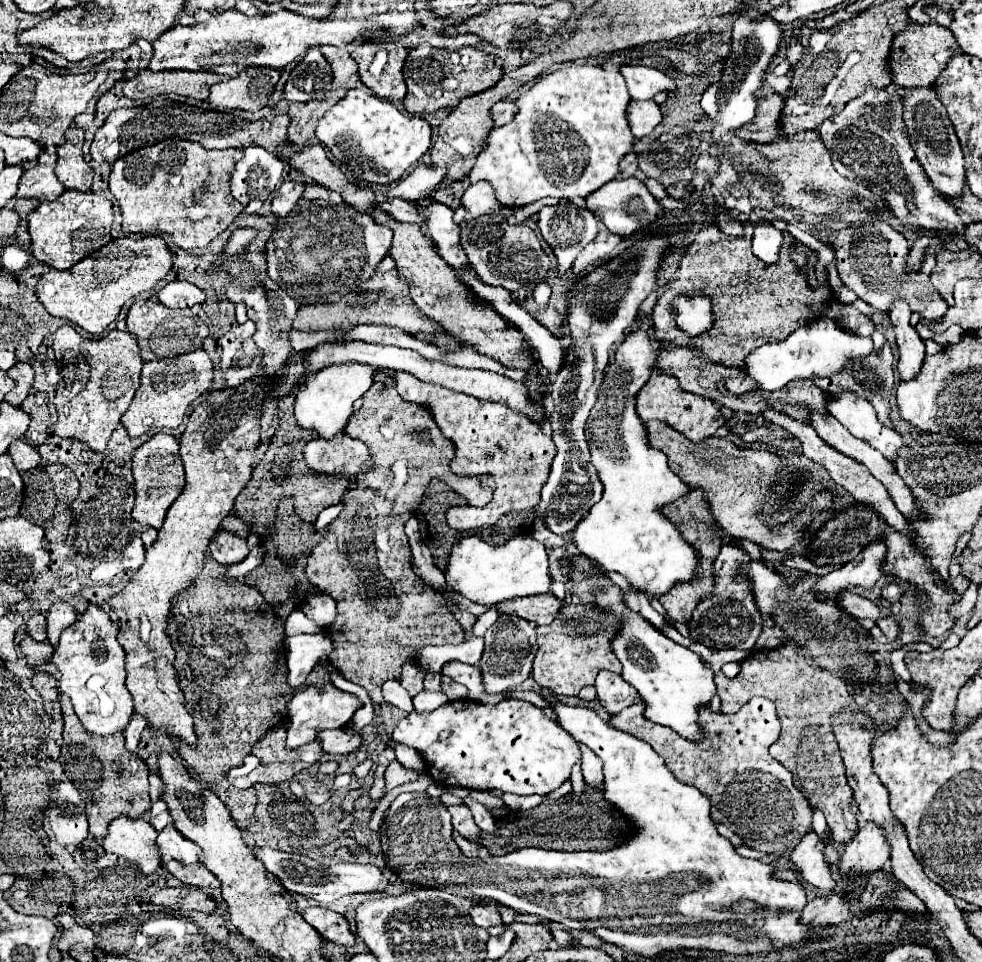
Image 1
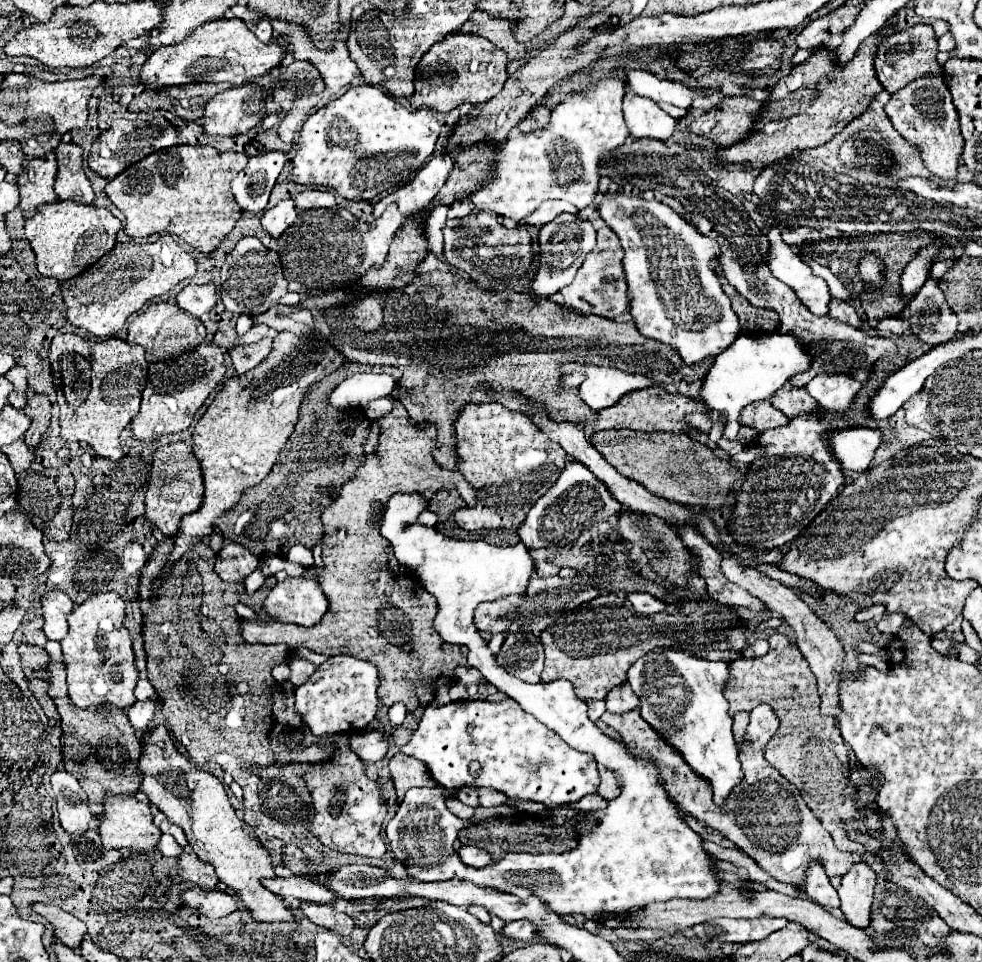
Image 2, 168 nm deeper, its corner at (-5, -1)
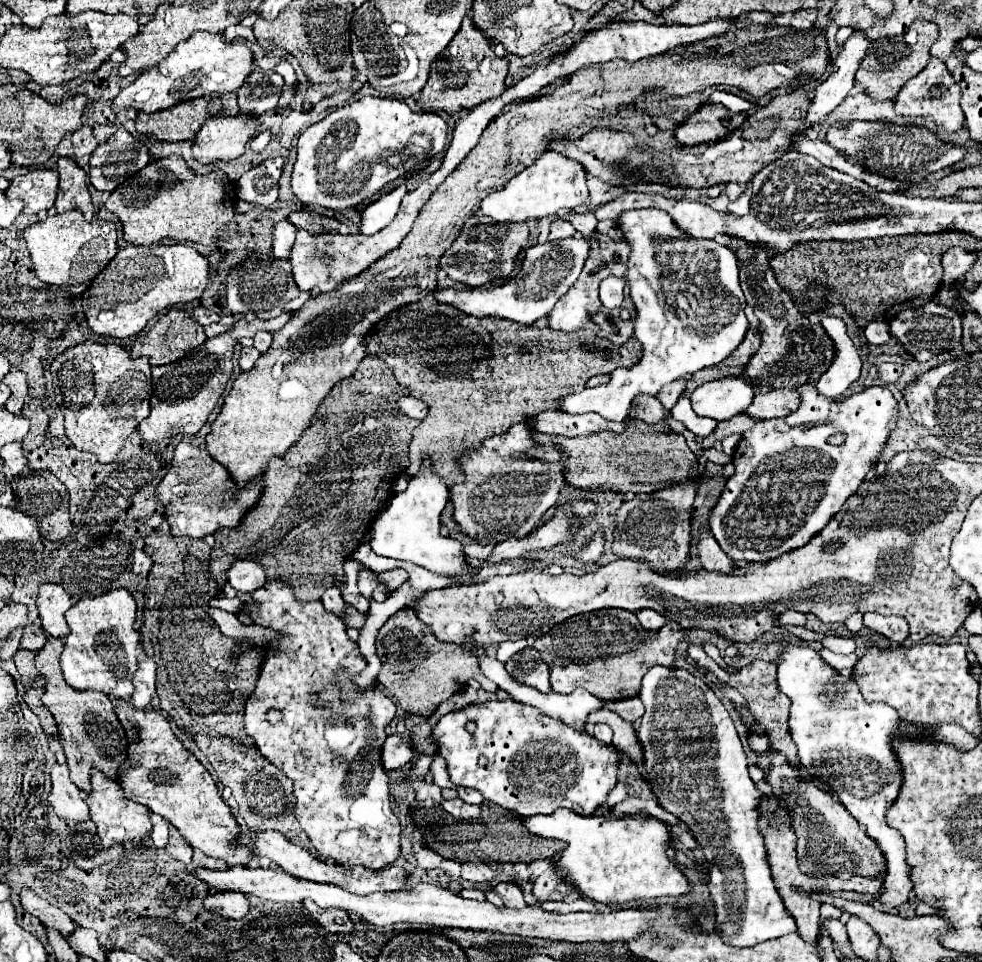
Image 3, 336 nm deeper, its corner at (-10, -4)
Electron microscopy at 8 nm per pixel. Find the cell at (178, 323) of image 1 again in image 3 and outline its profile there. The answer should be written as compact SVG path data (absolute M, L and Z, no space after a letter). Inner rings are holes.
M173 307L163 317L159 317L157 323L153 323L145 333L141 333L133 341L129 355L131 355L131 359L145 355L145 357L149 357L151 365L167 365L167 363L181 359L183 355L187 355L189 351L193 351L195 347L199 347L205 341L207 341L207 337L203 333L203 325L193 315L189 315L187 311Z

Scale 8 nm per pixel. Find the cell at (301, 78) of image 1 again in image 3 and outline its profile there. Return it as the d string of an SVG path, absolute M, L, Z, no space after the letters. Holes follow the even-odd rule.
M255 69L247 83L237 91L239 107L247 115L261 115L279 105L279 97L283 93L283 77L273 71Z

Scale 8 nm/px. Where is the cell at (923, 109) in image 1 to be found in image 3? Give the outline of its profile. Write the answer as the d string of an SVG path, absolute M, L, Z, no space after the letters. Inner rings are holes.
M931 59L929 65L921 71L921 75L907 81L905 87L899 91L899 95L895 99L895 113L903 115L903 117L911 117L911 119L929 117L929 119L933 119L937 129L947 131L947 133L957 133L965 125L965 117L959 107L959 97L961 97L961 89L955 83L955 79L951 77L951 73L947 71L945 63L939 59Z

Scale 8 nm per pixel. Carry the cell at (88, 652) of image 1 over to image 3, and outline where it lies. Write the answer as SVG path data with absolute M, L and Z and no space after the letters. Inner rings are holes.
M115 589L99 597L83 597L65 613L65 619L71 627L61 655L65 681L75 687L75 691L101 691L117 699L131 697L135 691L131 679L137 671L139 649L139 633L133 629L135 599L131 593Z

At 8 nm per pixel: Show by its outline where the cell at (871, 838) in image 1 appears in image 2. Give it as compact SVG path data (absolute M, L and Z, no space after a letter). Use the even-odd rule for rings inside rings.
M856 862L842 878L842 886L838 888L838 896L842 902L840 910L850 926L868 928L874 884L876 872L866 862Z

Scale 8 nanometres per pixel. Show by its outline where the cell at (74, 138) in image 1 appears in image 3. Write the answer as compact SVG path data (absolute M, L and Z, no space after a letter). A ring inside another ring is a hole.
M59 157L57 171L59 171L59 191L55 201L57 213L79 209L83 211L85 219L91 221L91 217L95 215L95 207L91 201L91 193L87 189L85 169L79 167L71 157Z

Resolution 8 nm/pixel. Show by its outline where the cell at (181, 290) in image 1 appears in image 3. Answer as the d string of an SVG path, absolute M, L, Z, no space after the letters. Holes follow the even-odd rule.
M197 305L197 307L193 309L193 317L195 317L203 327L209 325L209 323L219 321L219 315L217 315L211 307L205 307L205 305Z

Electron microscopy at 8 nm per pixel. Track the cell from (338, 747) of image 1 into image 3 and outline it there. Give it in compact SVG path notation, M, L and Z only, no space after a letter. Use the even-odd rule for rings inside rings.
M389 735L383 743L381 759L383 759L385 769L399 769L399 767L407 765L413 759L413 749L403 737Z

